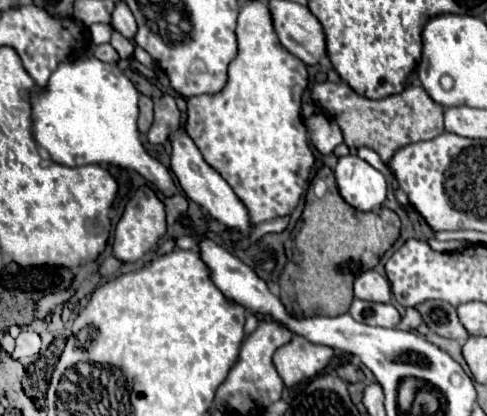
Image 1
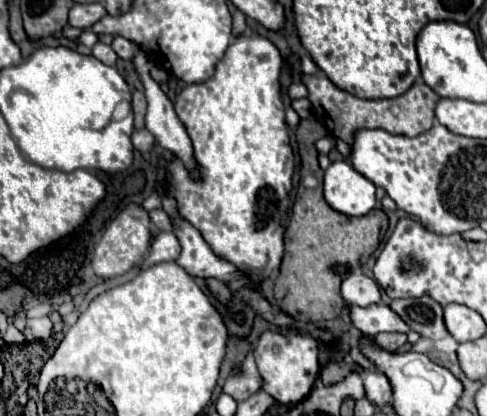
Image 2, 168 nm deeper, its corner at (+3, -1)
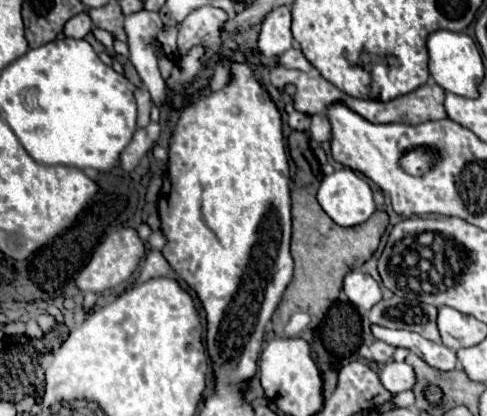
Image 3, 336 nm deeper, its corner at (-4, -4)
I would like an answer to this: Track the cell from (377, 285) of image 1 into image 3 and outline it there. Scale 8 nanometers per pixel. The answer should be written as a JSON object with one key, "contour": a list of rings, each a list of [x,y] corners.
{"contour":[[[352,270],[350,274],[346,274],[344,292],[348,300],[360,310],[370,310],[374,304],[382,300],[378,282],[370,274],[364,274],[360,270]]]}

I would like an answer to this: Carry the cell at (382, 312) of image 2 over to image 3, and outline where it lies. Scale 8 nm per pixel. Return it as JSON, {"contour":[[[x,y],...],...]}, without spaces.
{"contour":[[[372,326],[372,334],[394,346],[394,348],[406,348],[412,354],[420,356],[428,366],[442,370],[442,372],[450,372],[456,368],[456,352],[446,348],[444,344],[436,344],[430,340],[424,340],[420,334],[416,332],[404,332],[404,330],[390,330],[390,328],[380,328],[380,326]]]}

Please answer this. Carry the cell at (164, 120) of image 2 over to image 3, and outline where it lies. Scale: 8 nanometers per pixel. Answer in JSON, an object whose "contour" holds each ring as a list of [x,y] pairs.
{"contour":[[[150,10],[132,12],[124,20],[124,30],[128,34],[128,48],[130,48],[130,62],[138,70],[142,82],[146,84],[152,100],[158,106],[166,102],[166,88],[158,70],[158,58],[154,52],[156,34],[160,28],[162,28],[160,14]]]}

